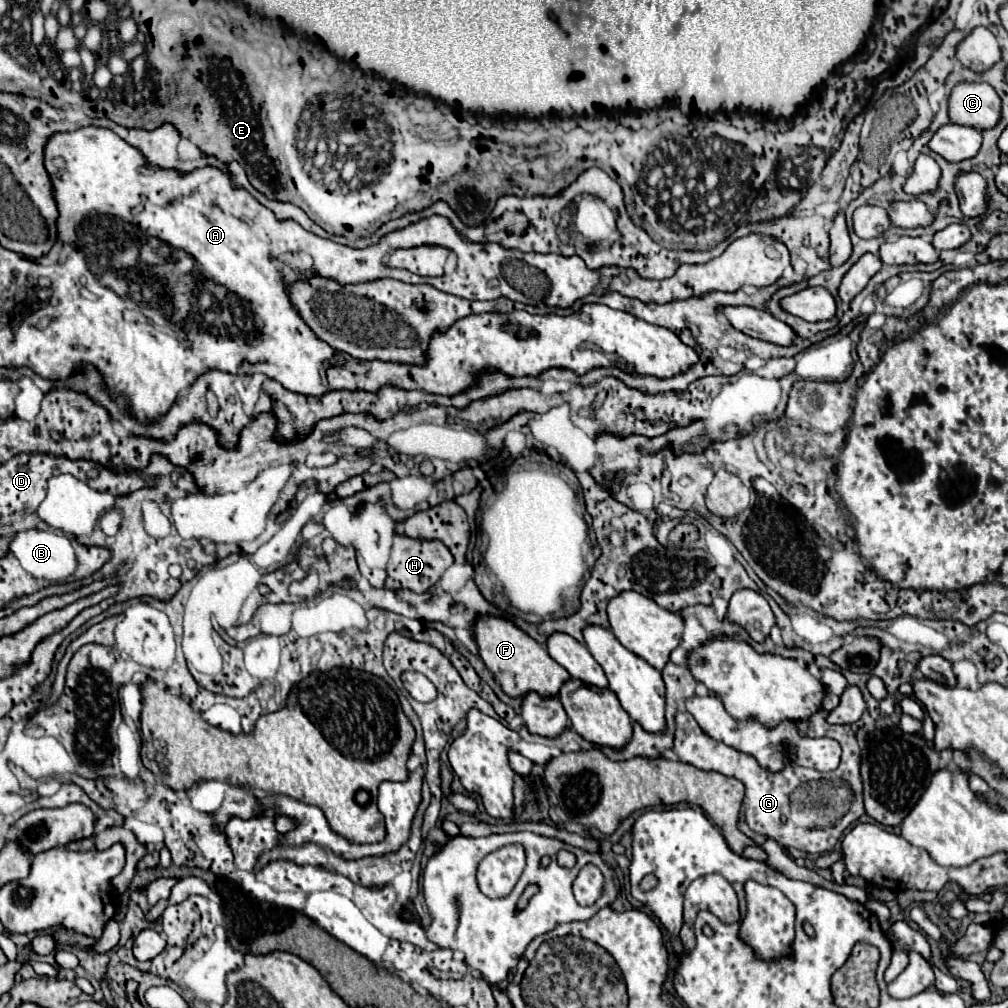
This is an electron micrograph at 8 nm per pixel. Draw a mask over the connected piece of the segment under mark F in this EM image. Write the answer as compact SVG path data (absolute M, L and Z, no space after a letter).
M480 616L480 620L472 626L472 636L478 644L480 658L492 670L496 682L508 696L524 696L530 690L536 690L542 696L556 696L560 686L570 678L570 674L548 656L542 644L522 632L508 618Z

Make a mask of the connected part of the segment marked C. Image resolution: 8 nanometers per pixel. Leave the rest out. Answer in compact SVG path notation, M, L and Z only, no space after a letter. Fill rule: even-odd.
M958 82L950 94L948 116L954 124L992 128L1000 118L1000 98L986 82Z

